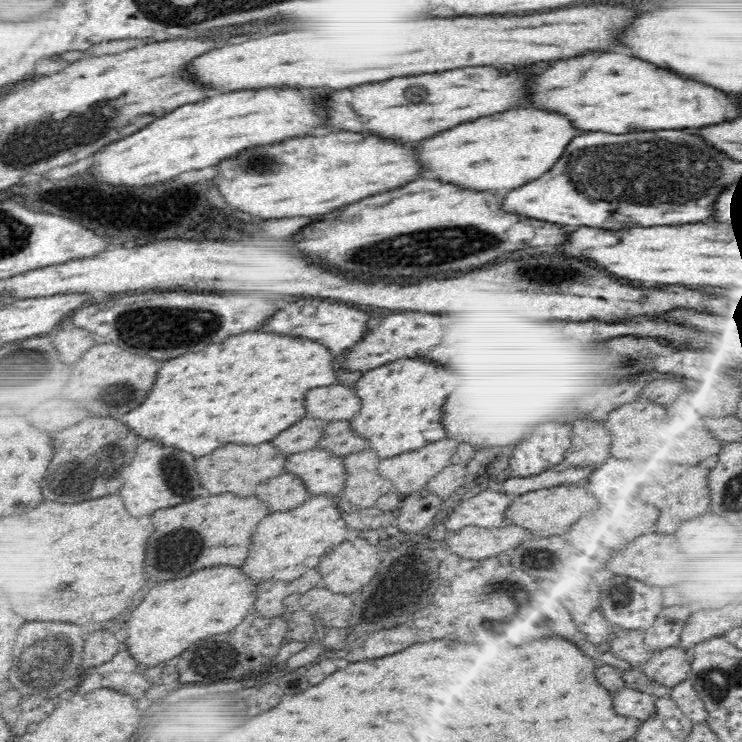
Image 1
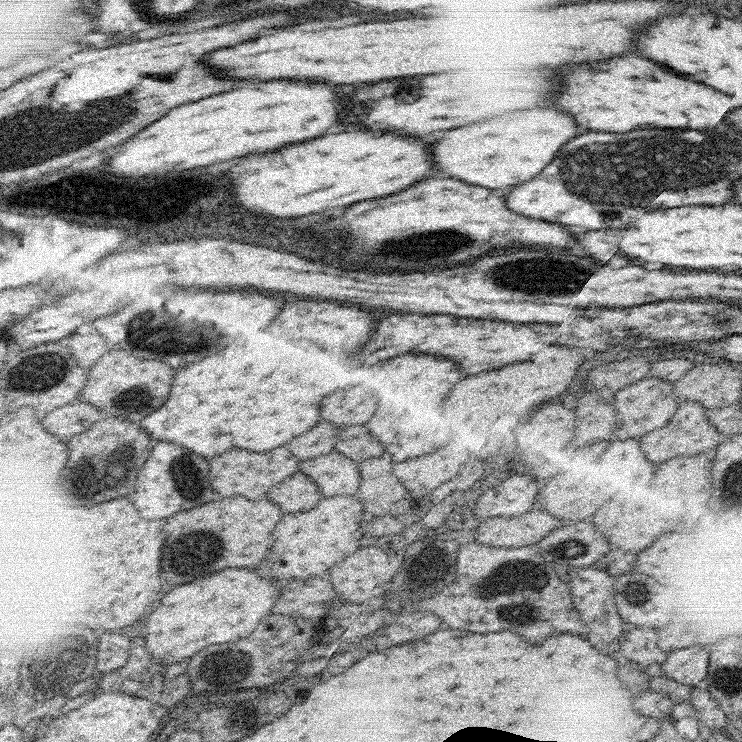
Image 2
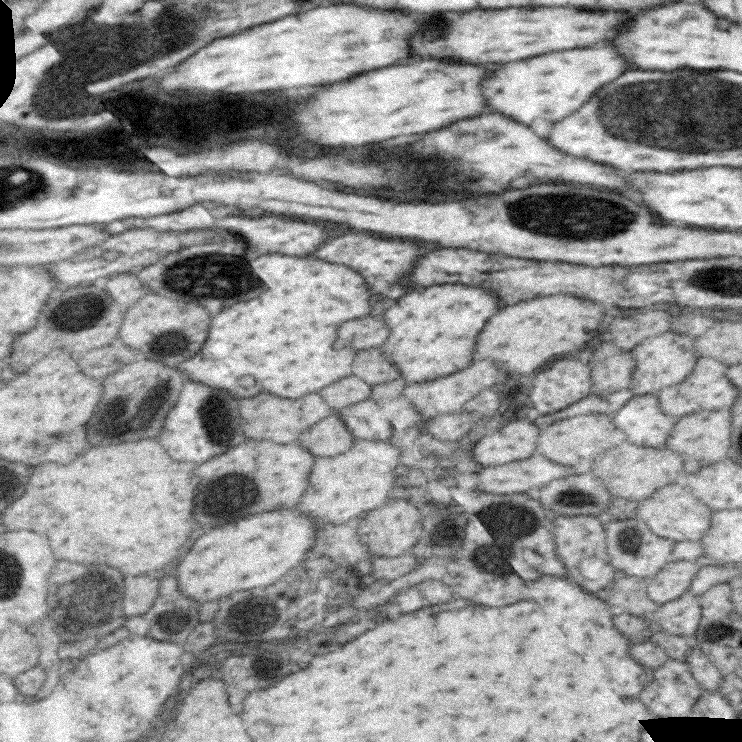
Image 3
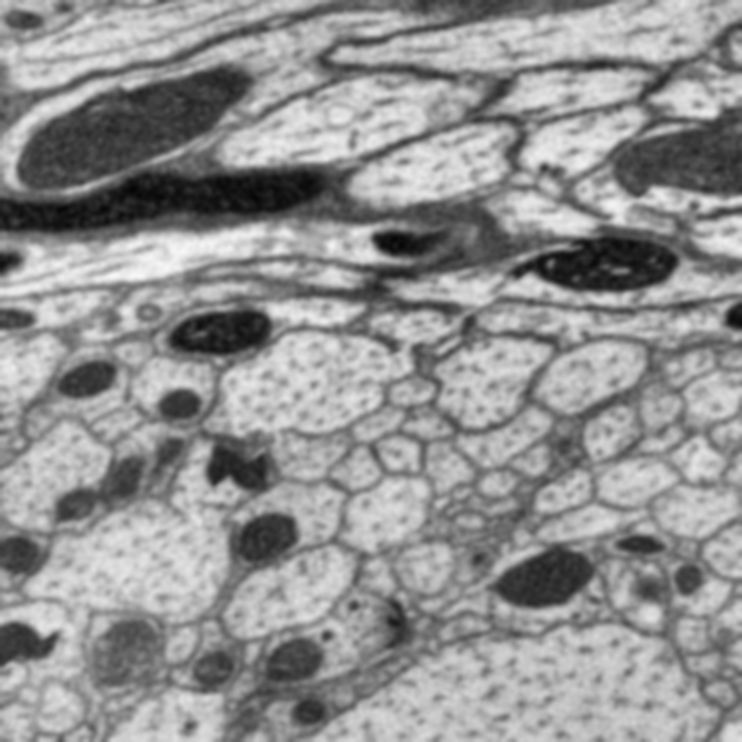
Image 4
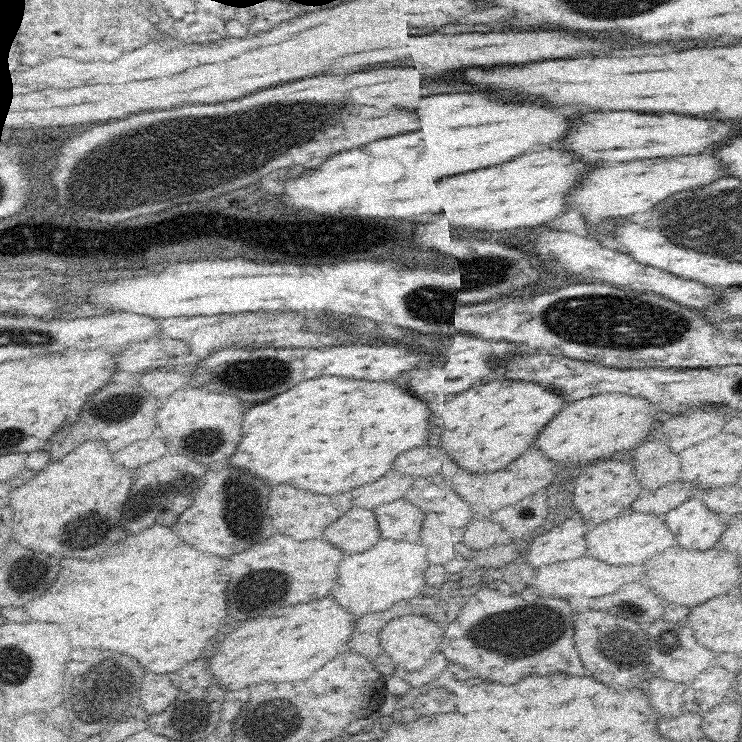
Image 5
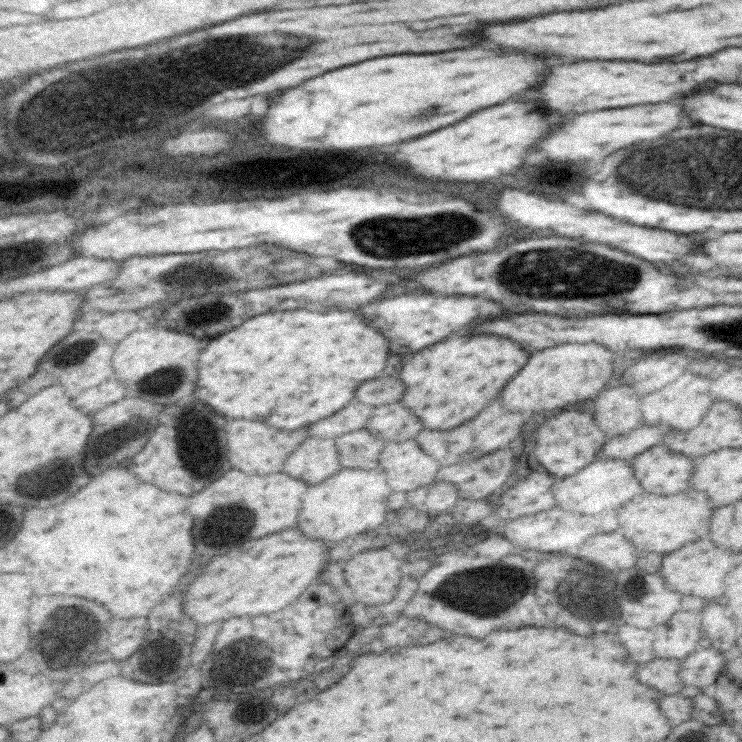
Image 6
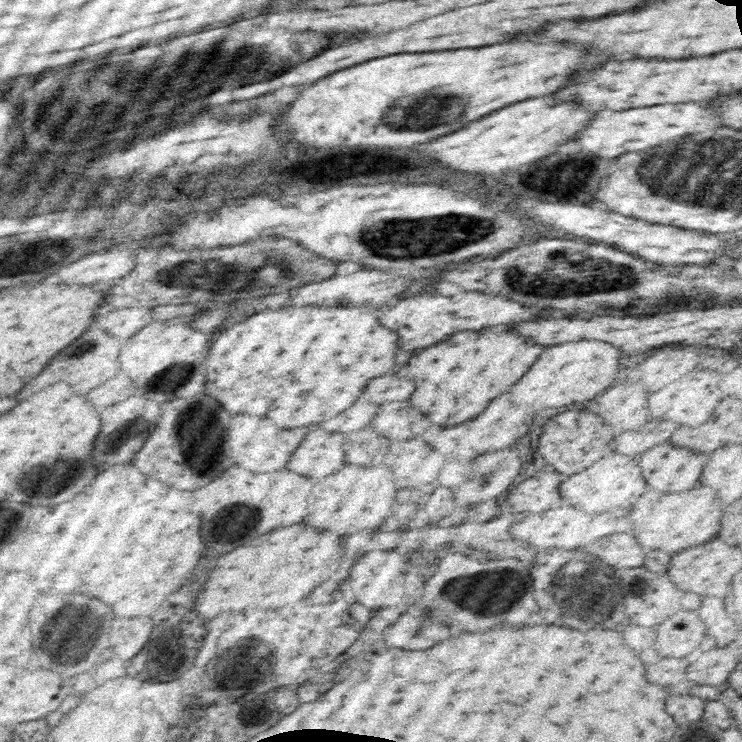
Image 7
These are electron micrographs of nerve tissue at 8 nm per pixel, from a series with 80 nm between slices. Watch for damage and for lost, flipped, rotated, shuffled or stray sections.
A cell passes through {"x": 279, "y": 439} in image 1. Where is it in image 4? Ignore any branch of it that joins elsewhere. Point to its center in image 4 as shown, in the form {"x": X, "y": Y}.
{"x": 371, "y": 429}

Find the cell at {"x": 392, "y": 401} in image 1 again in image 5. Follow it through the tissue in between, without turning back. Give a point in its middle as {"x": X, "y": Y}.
{"x": 490, "y": 424}

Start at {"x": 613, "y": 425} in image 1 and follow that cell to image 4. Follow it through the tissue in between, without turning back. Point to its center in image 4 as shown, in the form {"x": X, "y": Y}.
{"x": 715, "y": 398}

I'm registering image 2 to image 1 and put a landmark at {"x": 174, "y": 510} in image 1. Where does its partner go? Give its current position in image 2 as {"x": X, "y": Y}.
{"x": 181, "y": 517}

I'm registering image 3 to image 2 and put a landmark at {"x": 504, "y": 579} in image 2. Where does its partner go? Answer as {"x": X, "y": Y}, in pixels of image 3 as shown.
{"x": 493, "y": 525}

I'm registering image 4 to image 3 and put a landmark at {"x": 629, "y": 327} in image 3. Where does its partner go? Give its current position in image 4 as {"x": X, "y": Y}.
{"x": 669, "y": 369}

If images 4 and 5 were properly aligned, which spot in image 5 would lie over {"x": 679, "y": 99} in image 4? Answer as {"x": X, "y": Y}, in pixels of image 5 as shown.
{"x": 720, "y": 155}

